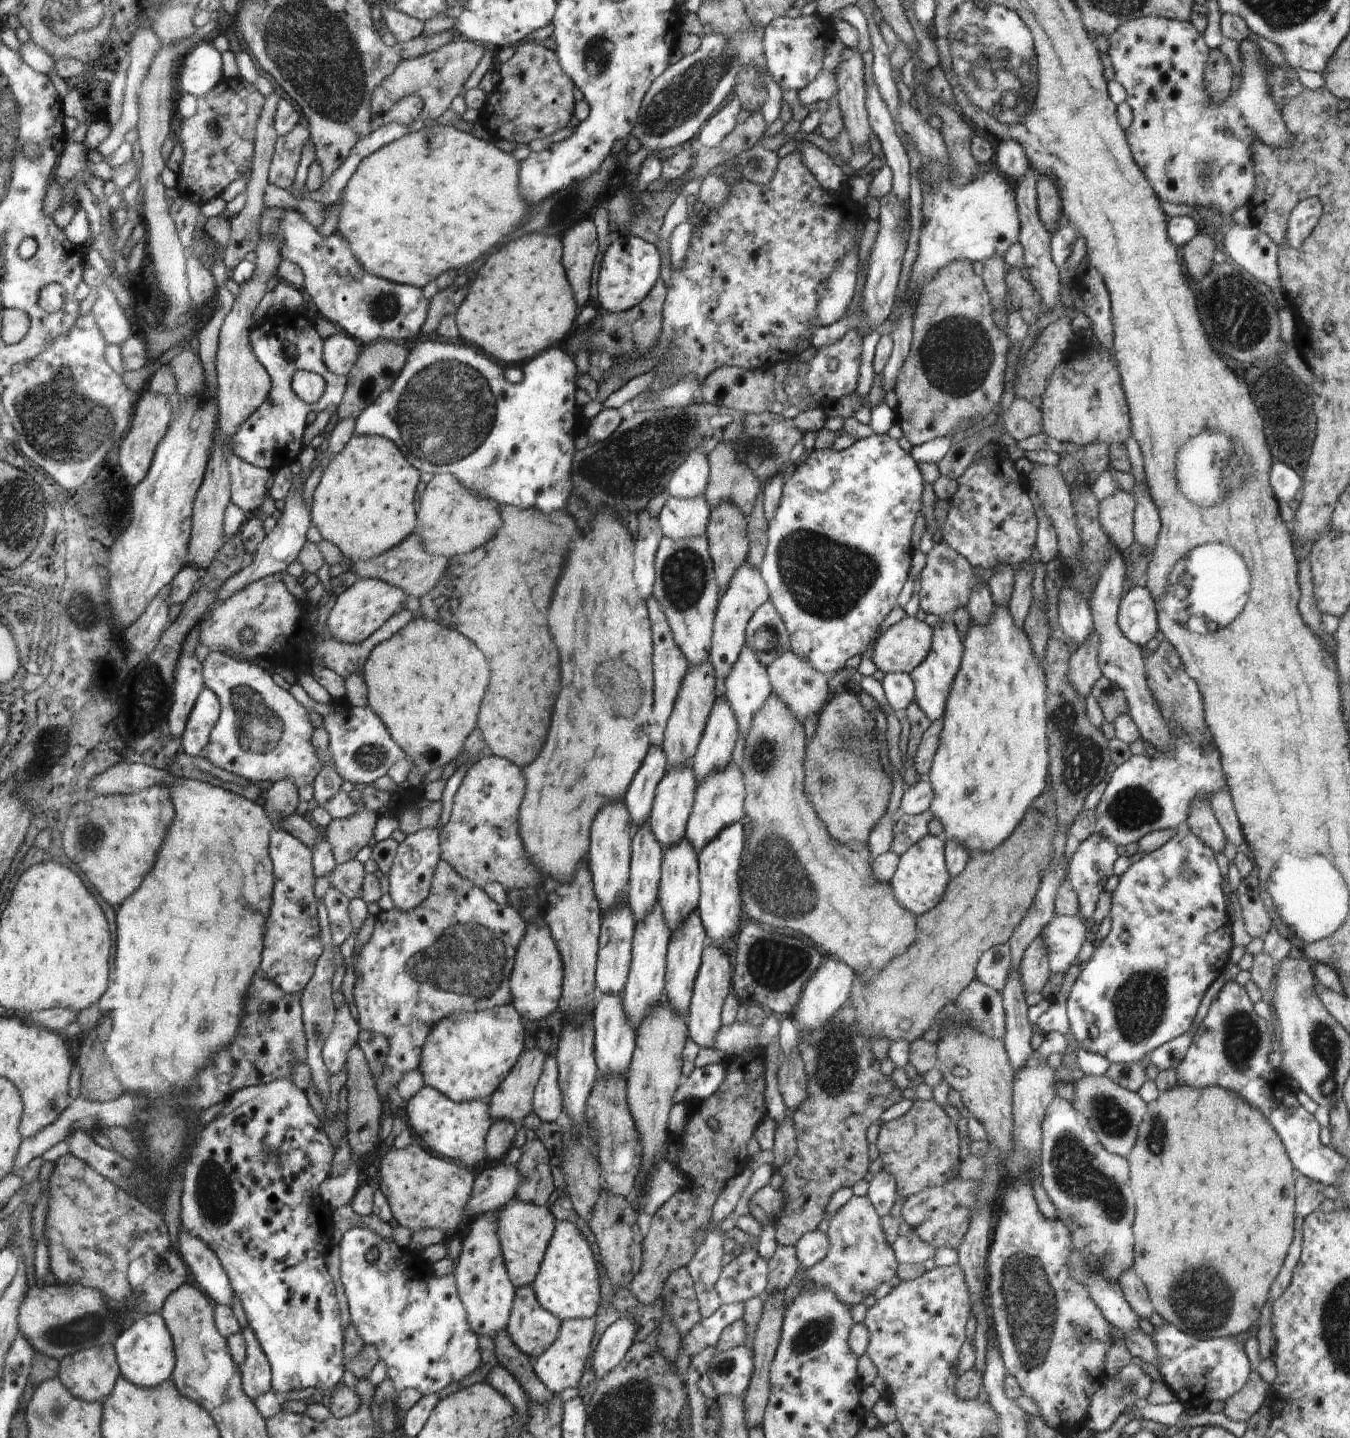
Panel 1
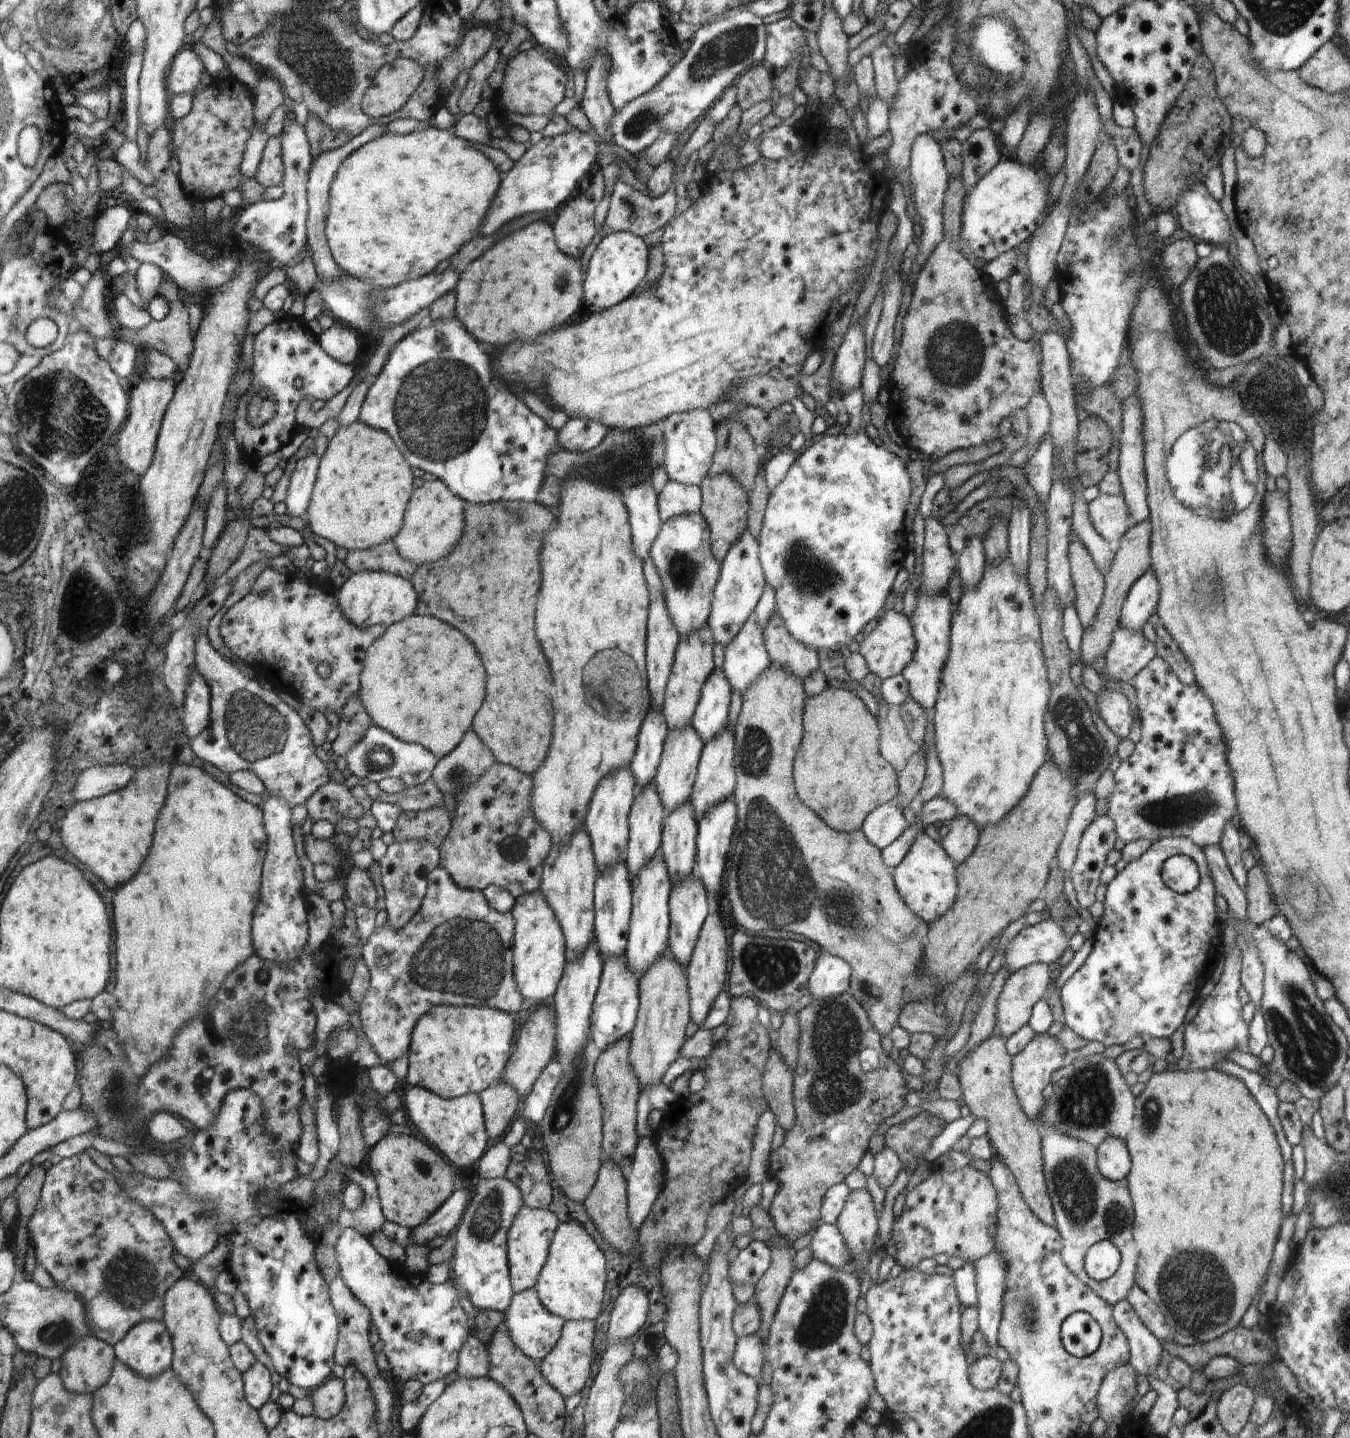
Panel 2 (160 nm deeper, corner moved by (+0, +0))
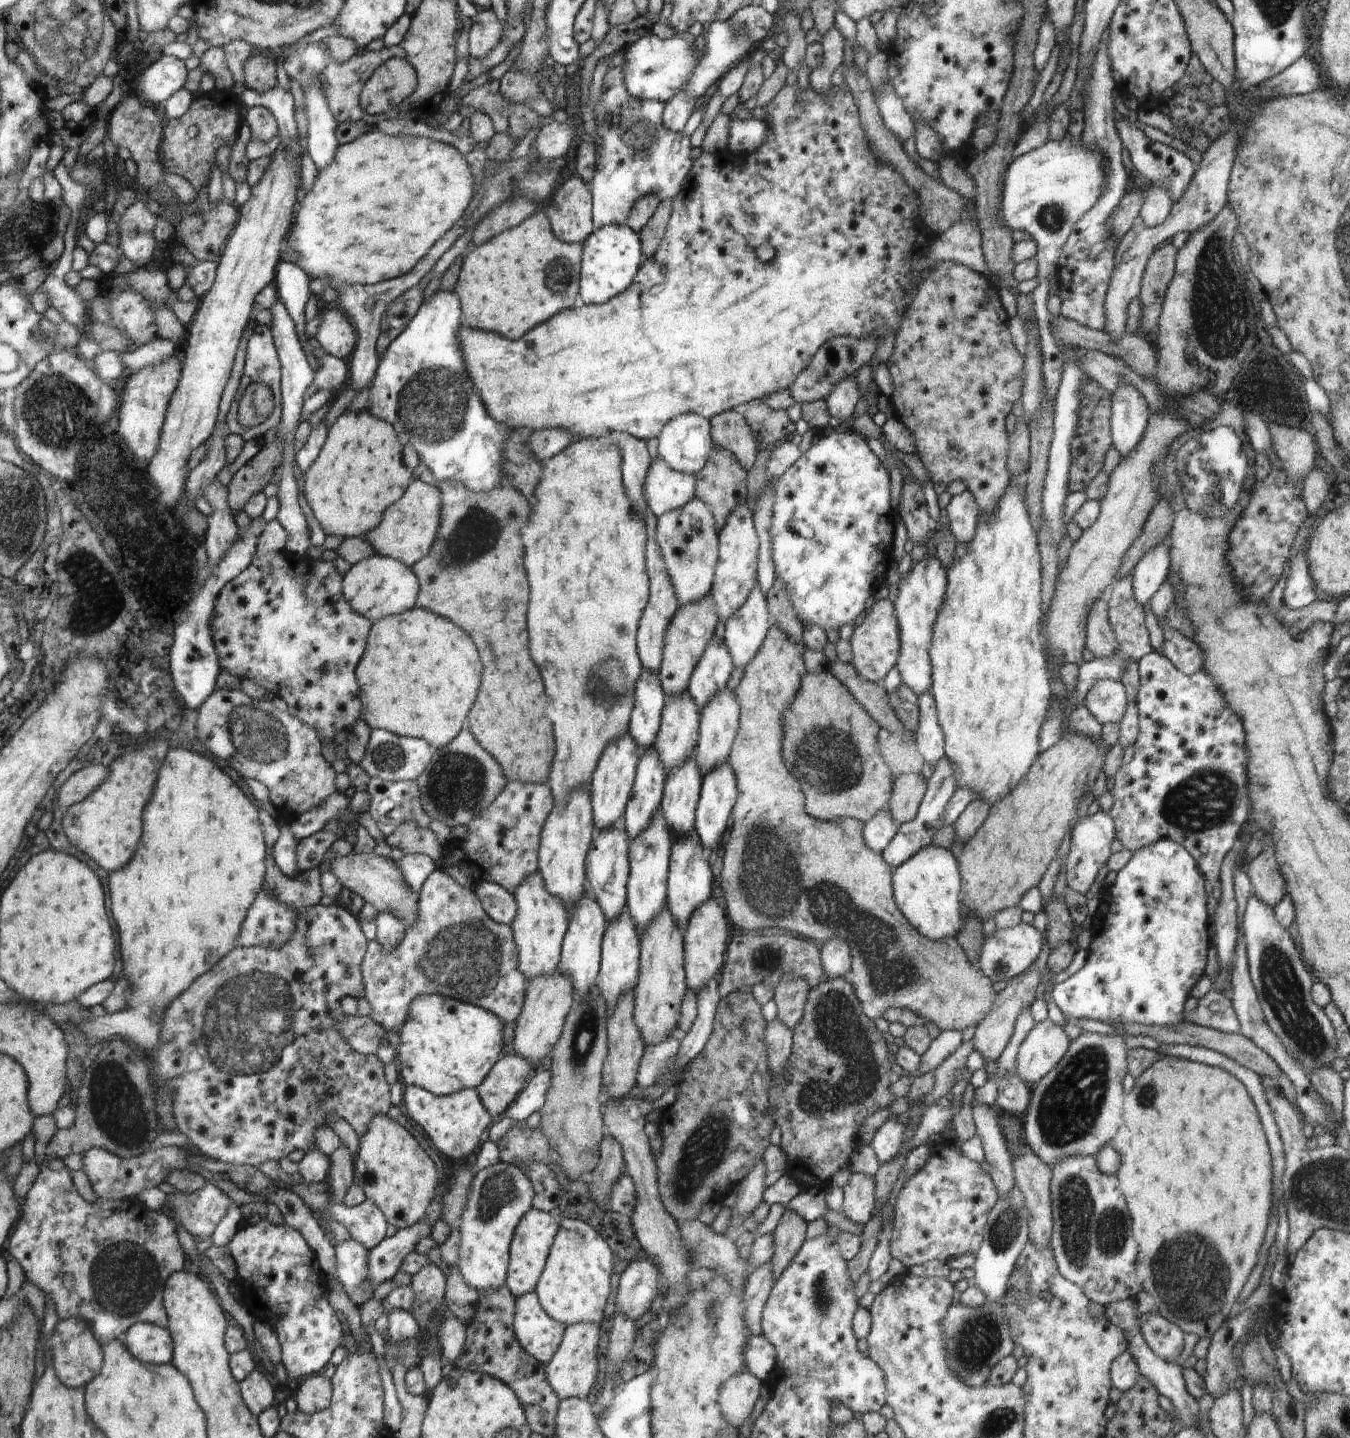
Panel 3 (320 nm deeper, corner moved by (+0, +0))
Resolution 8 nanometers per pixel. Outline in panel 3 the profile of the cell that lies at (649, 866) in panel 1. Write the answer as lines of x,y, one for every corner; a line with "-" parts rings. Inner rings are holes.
654,745
640,752
635,779
626,803
621,825
633,839
640,835
658,814
666,786
666,765

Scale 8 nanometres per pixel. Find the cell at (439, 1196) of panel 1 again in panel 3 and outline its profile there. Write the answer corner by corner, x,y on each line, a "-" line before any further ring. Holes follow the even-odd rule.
376,1115
370,1130
359,1139
354,1157
355,1185
384,1213
387,1223
398,1229
418,1223
434,1198
438,1178
432,1160
406,1128
394,1119
388,1120
388,1116

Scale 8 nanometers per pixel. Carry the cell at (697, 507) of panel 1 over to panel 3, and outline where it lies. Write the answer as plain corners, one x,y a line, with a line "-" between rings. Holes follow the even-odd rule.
658,455
651,459
643,482
649,512
656,518
683,507
696,496
696,476
670,468

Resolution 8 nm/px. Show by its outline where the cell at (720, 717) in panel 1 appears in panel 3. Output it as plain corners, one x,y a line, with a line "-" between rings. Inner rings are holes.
718,638
710,639
688,681
686,694
692,697
702,710
715,692
726,688
734,668
725,642

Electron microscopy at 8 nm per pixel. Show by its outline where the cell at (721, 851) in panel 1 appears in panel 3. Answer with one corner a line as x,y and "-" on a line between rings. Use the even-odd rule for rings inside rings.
730,763
703,775
702,794
695,812
695,832
701,844
710,850
728,824
736,796
736,775

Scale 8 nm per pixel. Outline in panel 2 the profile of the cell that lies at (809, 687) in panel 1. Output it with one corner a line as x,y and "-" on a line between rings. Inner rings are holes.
778,613
770,617
763,629
771,662
778,663
798,678
806,678
818,666
818,654
813,648
793,637

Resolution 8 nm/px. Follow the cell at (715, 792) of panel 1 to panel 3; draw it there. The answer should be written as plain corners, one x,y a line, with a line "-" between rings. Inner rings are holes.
728,687
712,695
711,701
702,708
701,724
699,728
699,740
694,752
695,763
699,764
701,772
706,775
708,771
714,771
716,767
728,762
731,748
735,742
735,736
739,730
739,719
742,707
735,691

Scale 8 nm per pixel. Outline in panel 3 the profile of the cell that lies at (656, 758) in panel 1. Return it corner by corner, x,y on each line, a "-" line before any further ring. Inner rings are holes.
643,668
634,686
628,731
639,745
640,752
644,752
655,741
666,700
660,677
655,672

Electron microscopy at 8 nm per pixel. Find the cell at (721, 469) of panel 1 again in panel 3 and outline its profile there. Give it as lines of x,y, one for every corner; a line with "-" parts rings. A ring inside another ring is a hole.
732,409
721,412
709,421
713,446
732,451
745,471
752,467
760,446
746,417

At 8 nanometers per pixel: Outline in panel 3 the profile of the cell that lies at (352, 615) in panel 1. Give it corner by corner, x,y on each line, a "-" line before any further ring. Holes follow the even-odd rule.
376,553
351,565
350,570
344,575
343,583
344,596
347,597
351,607
373,622
414,608
420,592
419,577
415,575
414,569
394,557

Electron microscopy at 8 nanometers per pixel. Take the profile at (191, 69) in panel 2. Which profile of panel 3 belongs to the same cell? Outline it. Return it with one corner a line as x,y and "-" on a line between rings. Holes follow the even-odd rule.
166,55
134,77
137,95
143,103
162,104
186,86
189,77
184,60

